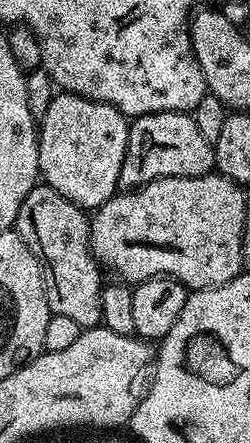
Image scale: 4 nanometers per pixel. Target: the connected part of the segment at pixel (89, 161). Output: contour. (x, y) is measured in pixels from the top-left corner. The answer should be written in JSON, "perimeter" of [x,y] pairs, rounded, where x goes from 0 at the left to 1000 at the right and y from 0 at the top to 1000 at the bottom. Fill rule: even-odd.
{"perimeter":[[[236,205],[192,239],[192,257],[160,264],[152,293],[152,386],[164,404],[256,447],[332,474],[384,474],[476,431],[472,404],[504,345],[508,264],[444,235],[360,226],[296,208]]]}

